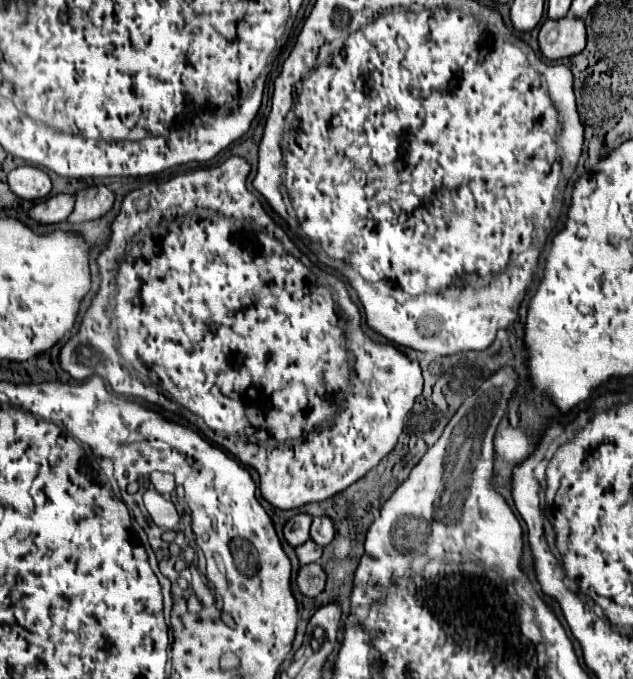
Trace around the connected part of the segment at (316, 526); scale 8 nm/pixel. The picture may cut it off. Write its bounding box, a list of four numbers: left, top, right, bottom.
[310,516,334,546]

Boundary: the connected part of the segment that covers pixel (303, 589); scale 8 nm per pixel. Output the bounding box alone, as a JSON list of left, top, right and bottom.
[296,562,326,598]

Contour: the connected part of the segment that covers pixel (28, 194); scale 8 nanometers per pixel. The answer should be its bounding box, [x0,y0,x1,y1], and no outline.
[8,166,50,200]

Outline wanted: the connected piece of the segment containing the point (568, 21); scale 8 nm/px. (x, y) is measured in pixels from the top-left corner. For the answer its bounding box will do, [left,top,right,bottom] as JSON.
[538,14,586,60]

